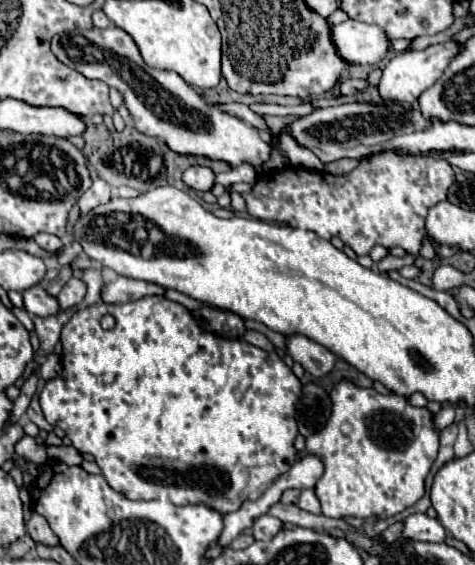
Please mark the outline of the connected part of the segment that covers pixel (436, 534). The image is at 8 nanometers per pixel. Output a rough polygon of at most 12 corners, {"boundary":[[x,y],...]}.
{"boundary":[[411,514],[403,536],[419,542],[443,542],[437,518]]}

